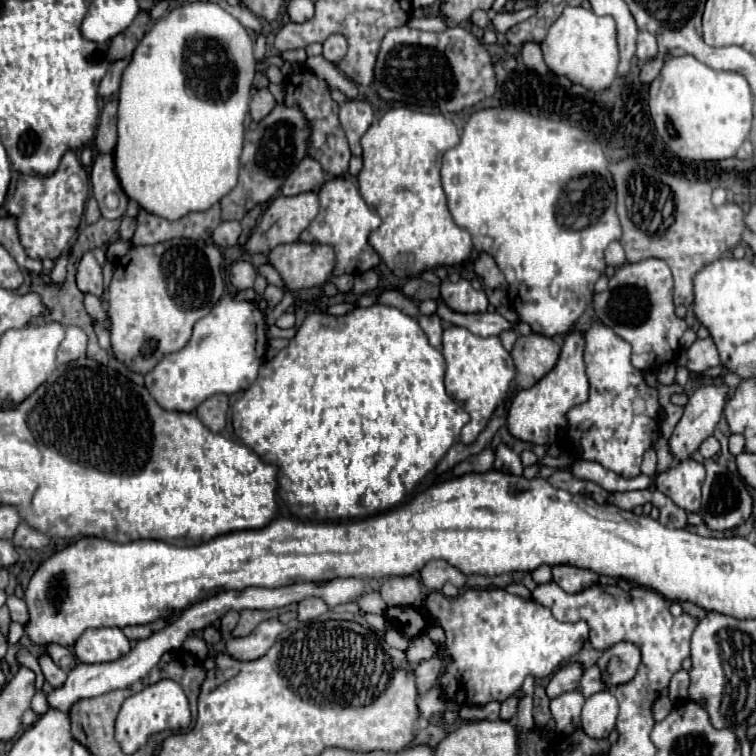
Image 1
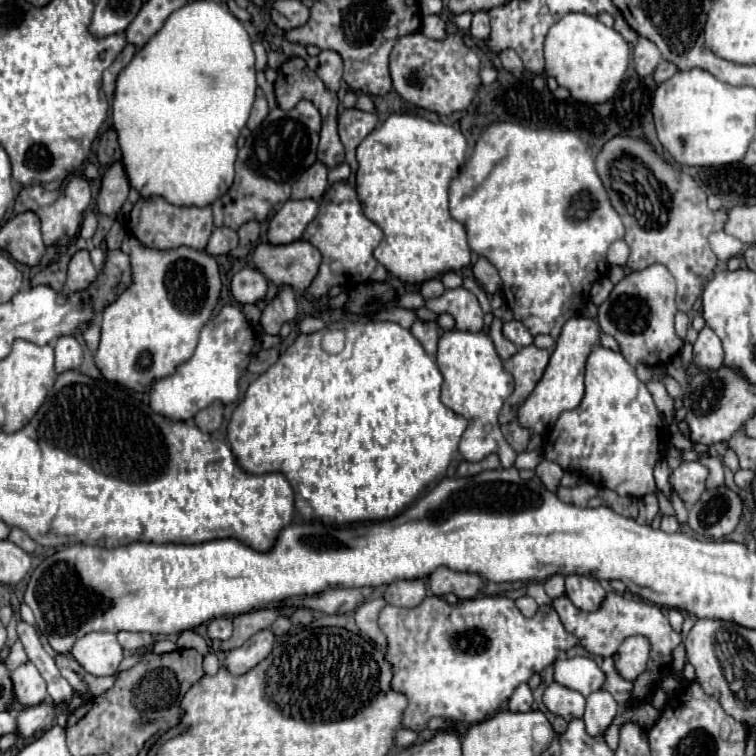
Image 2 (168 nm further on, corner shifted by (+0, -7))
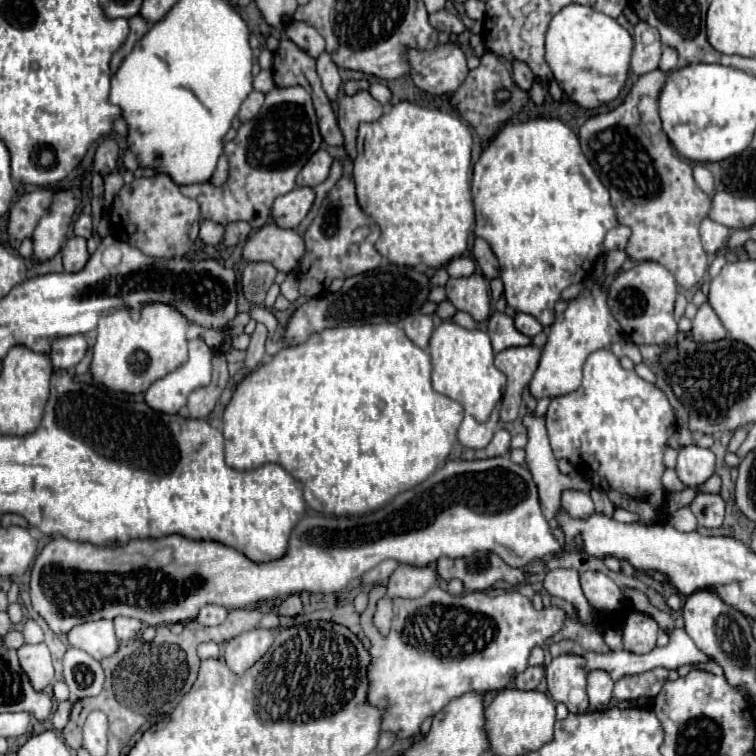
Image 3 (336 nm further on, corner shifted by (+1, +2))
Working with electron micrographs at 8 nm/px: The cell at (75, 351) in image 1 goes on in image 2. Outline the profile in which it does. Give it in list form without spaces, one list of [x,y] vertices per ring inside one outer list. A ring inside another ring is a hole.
[[[71,335],[61,337],[55,343],[55,371],[63,373],[63,371],[69,371],[69,369],[79,369],[81,363],[83,363],[81,343]]]

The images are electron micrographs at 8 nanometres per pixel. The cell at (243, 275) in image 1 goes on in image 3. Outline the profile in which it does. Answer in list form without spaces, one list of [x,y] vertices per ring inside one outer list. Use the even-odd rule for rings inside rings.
[[[268,262],[246,264],[244,276],[242,276],[244,296],[248,300],[252,300],[254,304],[264,304],[264,296],[266,296],[268,288],[272,286],[276,274],[278,274],[278,270]]]

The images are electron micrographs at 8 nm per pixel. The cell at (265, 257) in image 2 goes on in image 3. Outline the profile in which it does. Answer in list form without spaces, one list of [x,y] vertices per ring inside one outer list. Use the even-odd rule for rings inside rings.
[[[266,224],[248,238],[242,250],[246,262],[270,262],[280,272],[290,272],[304,254],[304,240],[296,230]]]

